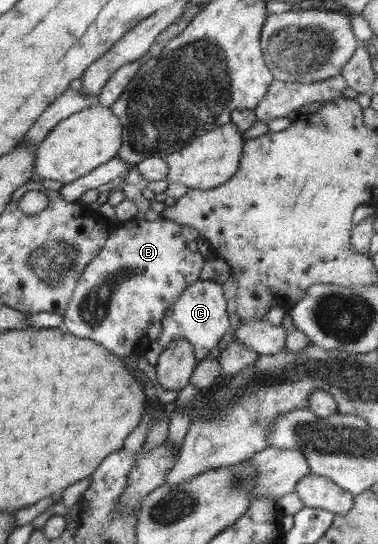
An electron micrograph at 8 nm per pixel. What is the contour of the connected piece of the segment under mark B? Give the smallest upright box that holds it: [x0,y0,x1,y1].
[64,217,205,360]

